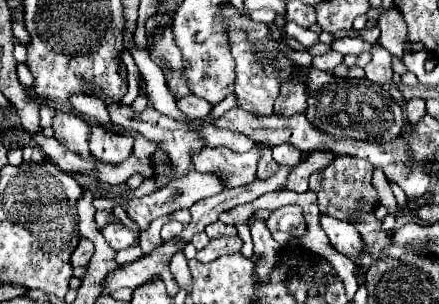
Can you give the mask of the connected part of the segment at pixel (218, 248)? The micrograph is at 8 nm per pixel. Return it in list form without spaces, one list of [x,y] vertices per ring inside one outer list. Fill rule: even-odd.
[[[236,235],[232,237],[222,236],[217,240],[210,240],[209,244],[197,252],[199,262],[211,262],[219,256],[238,252],[243,245],[241,238]]]

